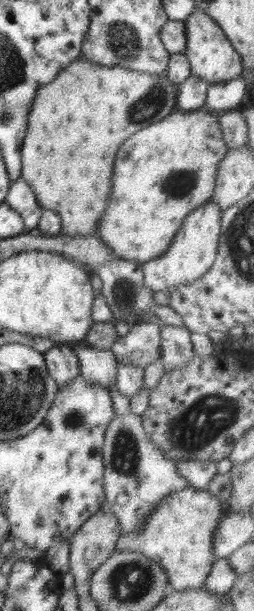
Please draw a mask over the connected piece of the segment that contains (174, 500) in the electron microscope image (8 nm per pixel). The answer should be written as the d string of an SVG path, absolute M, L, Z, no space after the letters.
M190 486L177 492L169 492L163 502L153 508L139 532L121 533L115 551L139 552L159 562L168 573L170 591L201 589L217 559L213 551L213 532L222 516L221 502L206 490L197 490Z

